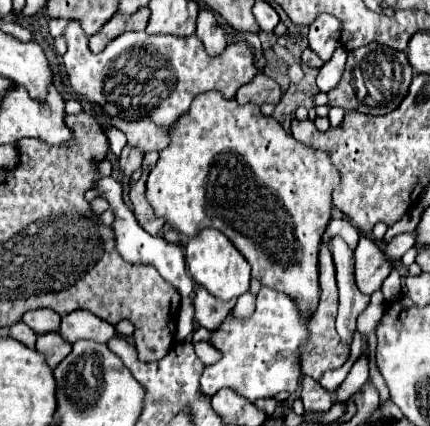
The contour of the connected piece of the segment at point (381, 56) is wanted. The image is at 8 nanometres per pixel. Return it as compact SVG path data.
M369 43L355 51L349 51L343 77L335 89L331 89L329 105L345 111L359 111L365 115L385 115L395 111L409 91L413 69L405 51L395 51L381 43Z

